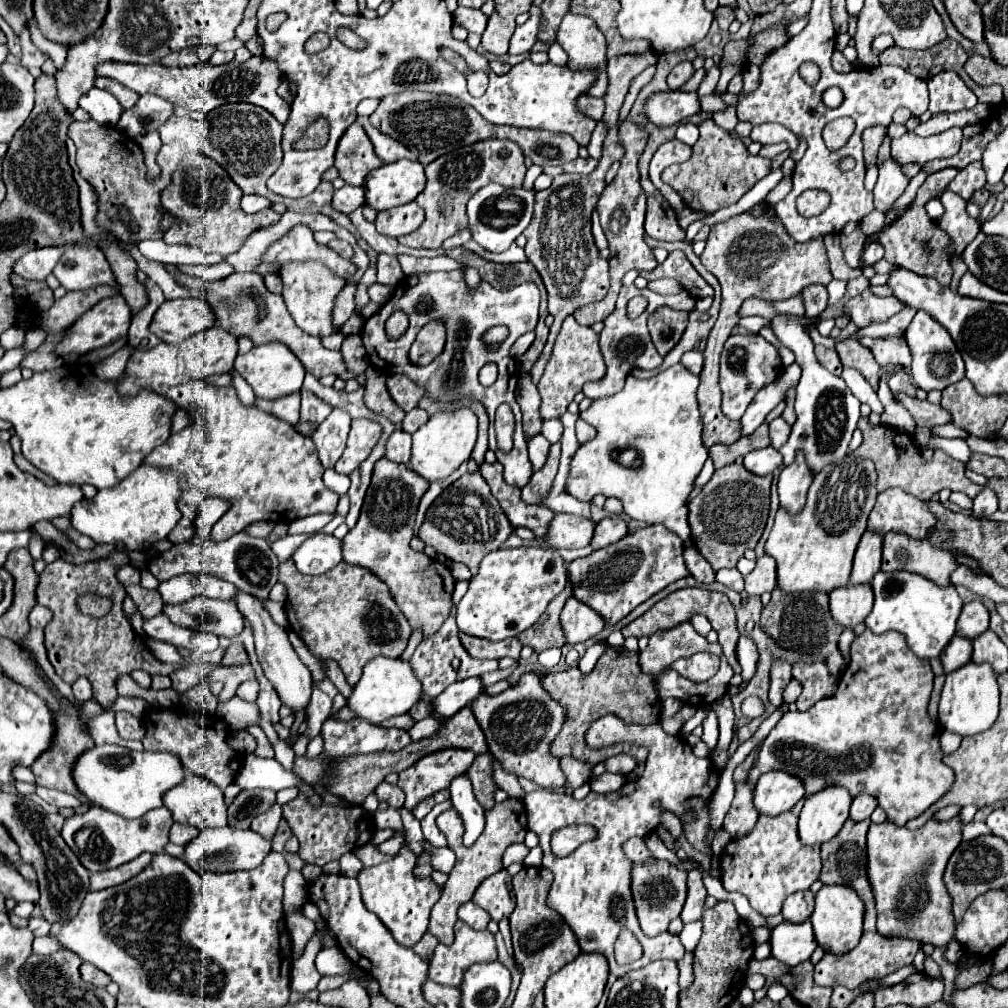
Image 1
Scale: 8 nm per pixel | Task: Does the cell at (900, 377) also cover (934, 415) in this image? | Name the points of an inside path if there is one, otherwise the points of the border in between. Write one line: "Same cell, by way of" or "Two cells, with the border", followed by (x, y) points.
Two cells, with the border (892, 393), (902, 392), (905, 394), (909, 394), (909, 396), (915, 397)

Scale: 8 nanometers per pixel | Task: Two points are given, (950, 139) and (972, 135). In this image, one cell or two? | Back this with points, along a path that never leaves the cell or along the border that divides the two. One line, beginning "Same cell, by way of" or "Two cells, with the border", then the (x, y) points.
Two cells, with the border (919, 168), (923, 167), (927, 162), (936, 159), (950, 158), (951, 156), (957, 154), (957, 152), (960, 150), (960, 145), (962, 142), (962, 129)

